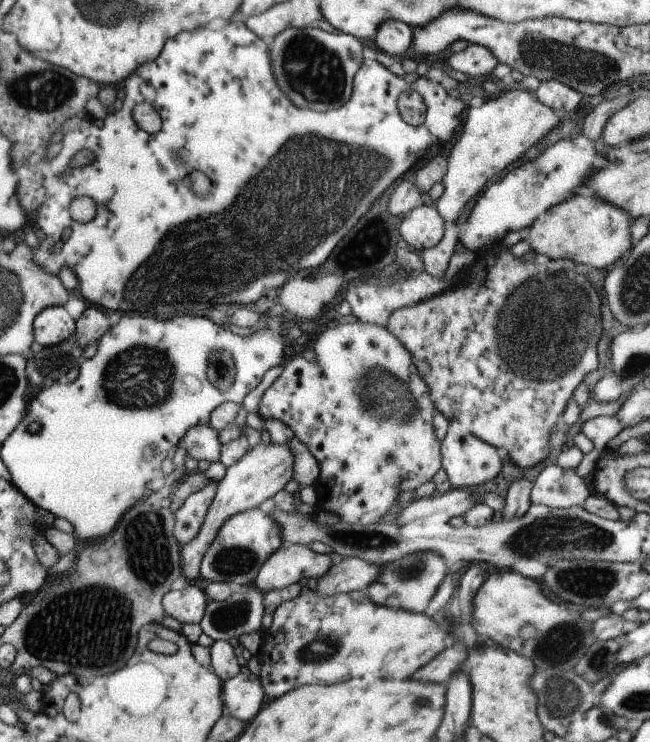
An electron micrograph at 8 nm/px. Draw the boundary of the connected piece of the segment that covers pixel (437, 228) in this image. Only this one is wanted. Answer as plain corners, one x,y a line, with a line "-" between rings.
434,205
420,206
403,217
400,235
420,254
440,243
445,232
445,221

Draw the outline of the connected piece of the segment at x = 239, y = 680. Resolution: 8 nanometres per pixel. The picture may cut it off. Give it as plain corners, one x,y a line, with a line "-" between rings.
240,672
223,682
222,701
225,714
248,724
262,708
263,692
258,676

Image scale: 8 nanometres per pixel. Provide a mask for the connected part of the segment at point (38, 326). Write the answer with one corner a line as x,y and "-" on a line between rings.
62,305
42,310
34,320
35,346
54,347
75,334
75,321

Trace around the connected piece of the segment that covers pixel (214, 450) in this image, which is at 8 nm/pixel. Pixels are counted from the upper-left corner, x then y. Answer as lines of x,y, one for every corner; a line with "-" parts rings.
209,425
196,426
179,441
179,447
186,449
188,456
198,462
219,462
221,456
221,443
219,432
213,430

